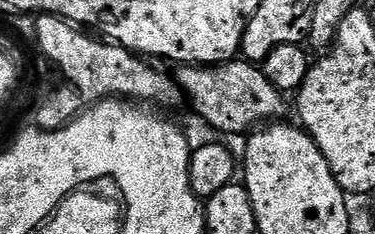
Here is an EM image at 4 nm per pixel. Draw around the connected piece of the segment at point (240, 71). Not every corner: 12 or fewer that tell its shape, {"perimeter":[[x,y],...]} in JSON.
{"perimeter":[[256,63],[186,64],[182,93],[217,132],[284,117]]}

